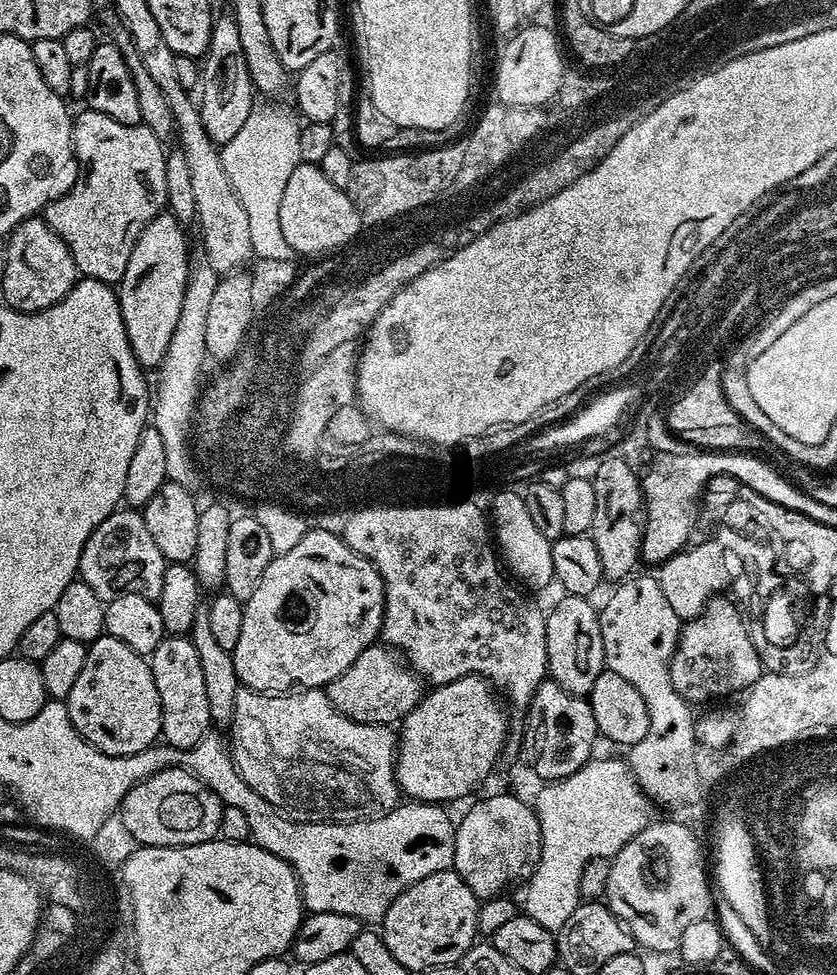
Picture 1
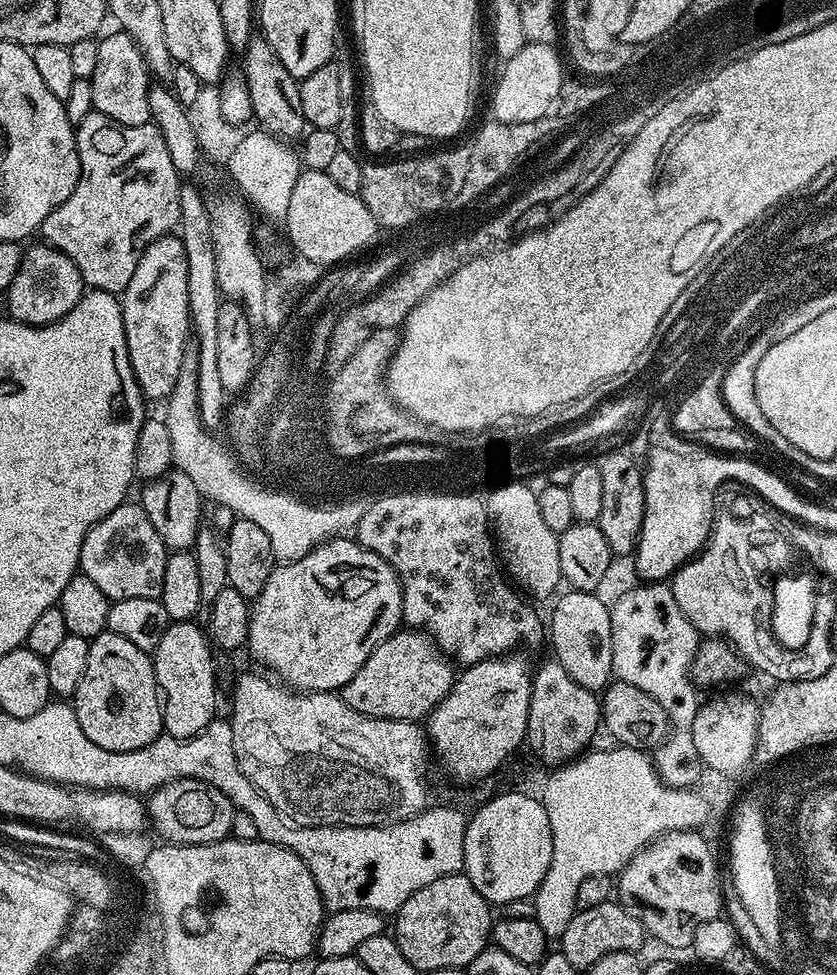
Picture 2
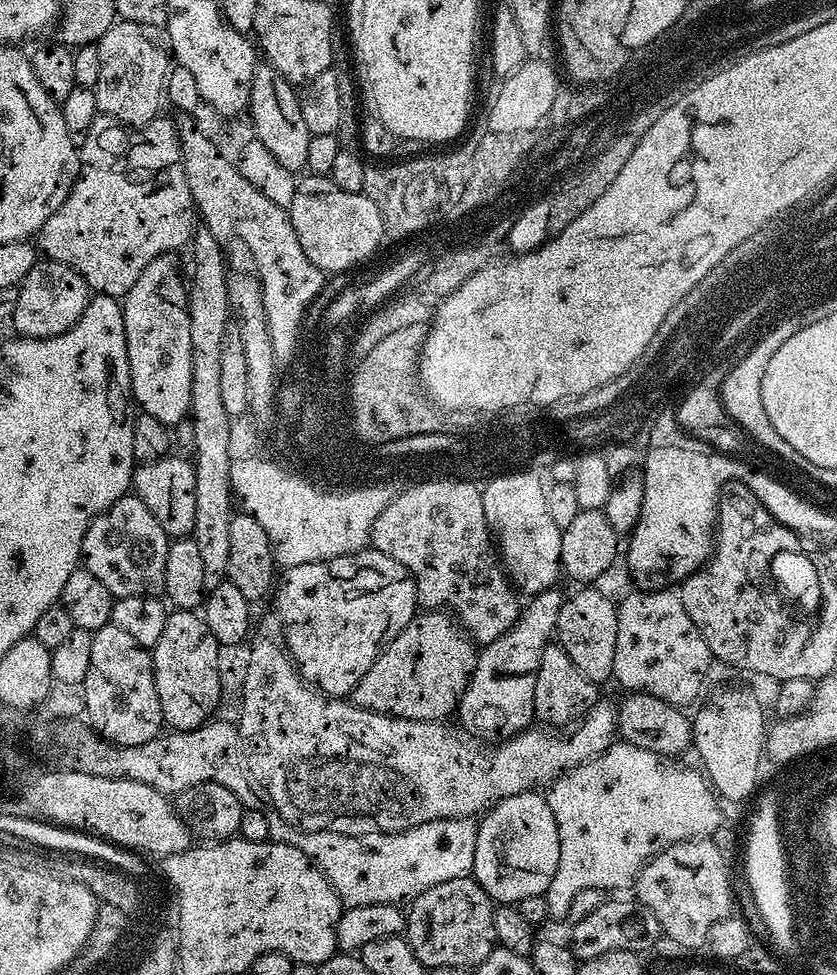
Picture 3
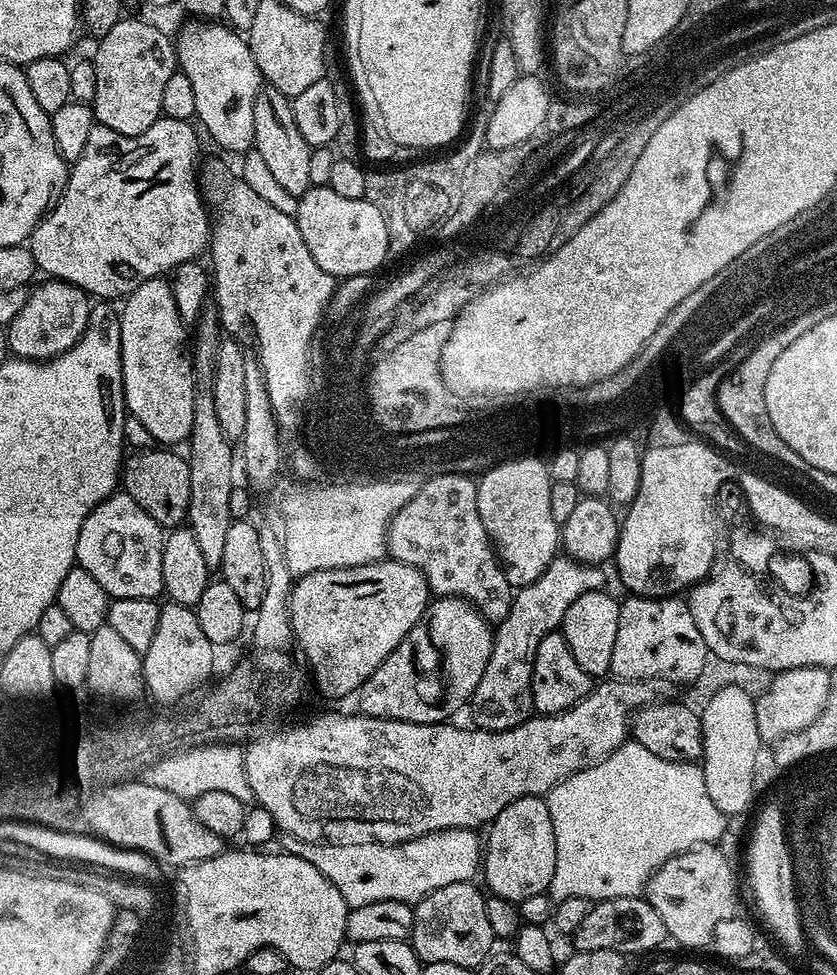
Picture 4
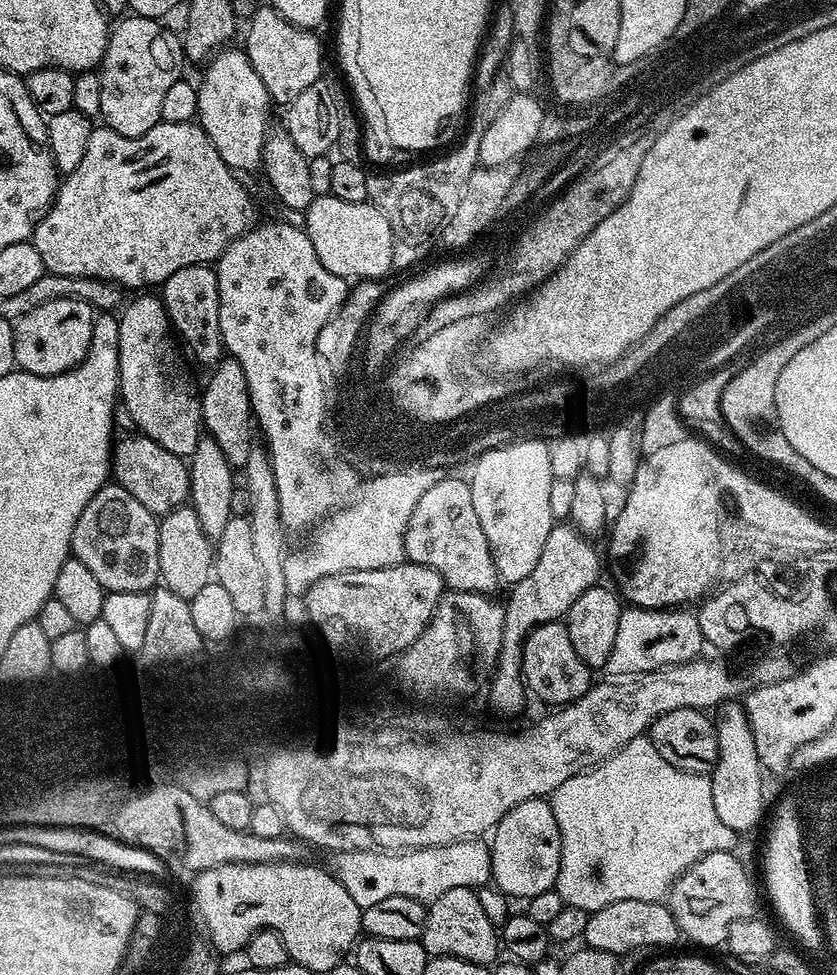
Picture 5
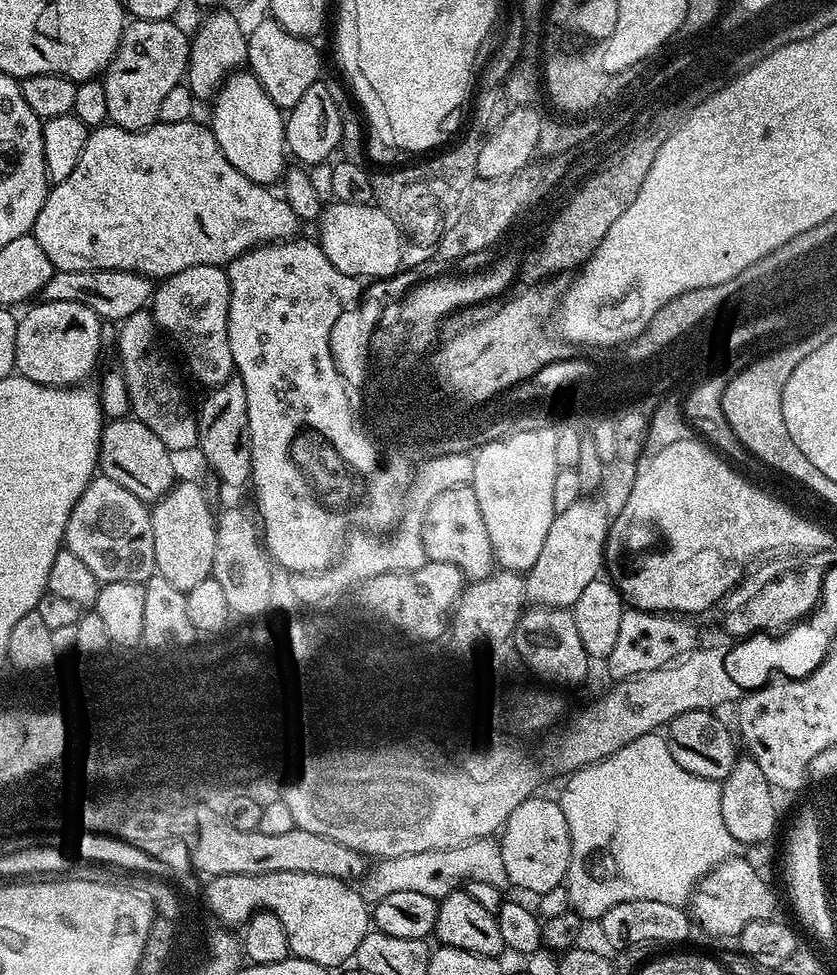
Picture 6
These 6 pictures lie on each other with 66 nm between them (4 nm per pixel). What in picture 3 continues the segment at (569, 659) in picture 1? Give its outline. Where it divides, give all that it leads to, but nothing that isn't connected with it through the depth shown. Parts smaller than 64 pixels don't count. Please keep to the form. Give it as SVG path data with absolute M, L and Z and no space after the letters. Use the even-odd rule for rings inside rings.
M584 586L573 596L564 601L558 614L555 639L570 654L570 662L593 680L597 686L603 685L603 680L611 681L614 670L614 652L618 637L617 603L600 594L595 586Z

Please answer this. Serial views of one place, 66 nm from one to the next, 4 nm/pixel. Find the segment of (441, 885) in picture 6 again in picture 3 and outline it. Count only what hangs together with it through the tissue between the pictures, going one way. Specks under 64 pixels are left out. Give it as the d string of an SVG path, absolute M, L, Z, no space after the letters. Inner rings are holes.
M275 810L265 811L265 816L269 837L277 844L289 844L302 850L328 879L341 905L349 908L371 904L403 905L430 890L430 886L438 886L438 882L469 875L474 866L477 821L470 816L431 820L410 830L371 832L365 836L347 836L335 830L308 832L288 824Z

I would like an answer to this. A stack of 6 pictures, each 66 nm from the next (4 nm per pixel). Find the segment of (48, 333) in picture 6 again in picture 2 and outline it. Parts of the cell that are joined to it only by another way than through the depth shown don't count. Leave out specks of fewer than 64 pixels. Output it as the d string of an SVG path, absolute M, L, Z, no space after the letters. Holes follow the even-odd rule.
M37 242L33 248L23 249L18 274L14 274L14 282L10 282L6 293L7 315L24 324L53 324L74 310L85 291L86 285L78 266L74 266L74 262L57 248Z

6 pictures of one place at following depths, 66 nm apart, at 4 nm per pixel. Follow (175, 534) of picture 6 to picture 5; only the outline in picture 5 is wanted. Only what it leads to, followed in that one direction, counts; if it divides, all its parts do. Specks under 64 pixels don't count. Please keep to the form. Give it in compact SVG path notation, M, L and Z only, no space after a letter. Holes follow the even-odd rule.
M181 506L167 512L159 521L158 534L158 566L163 587L174 590L189 602L194 594L202 591L214 576L214 544L202 530L202 522L198 522L198 514L190 506Z

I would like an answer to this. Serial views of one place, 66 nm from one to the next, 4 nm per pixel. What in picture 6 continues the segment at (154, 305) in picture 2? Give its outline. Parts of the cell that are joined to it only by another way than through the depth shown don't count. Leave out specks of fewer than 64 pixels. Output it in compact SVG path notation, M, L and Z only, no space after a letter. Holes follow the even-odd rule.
M151 311L130 314L130 318L123 320L119 328L120 337L116 344L120 347L120 369L125 376L131 415L154 431L162 444L174 454L193 451L199 443L195 415L188 414L172 368L160 353L160 344L156 341L158 329Z

